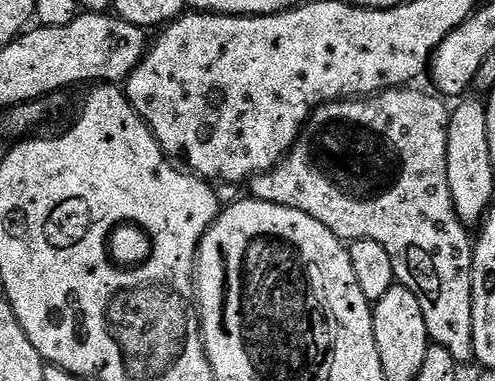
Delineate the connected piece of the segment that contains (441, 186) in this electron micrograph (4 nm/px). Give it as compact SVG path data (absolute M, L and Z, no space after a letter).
M416 87L385 89L371 97L332 101L318 107L284 160L268 173L257 173L251 178L251 196L258 201L306 211L310 219L318 219L322 227L334 231L334 235L345 243L362 239L382 243L386 255L390 255L390 263L394 263L397 282L408 288L422 307L429 342L445 349L457 363L471 362L474 358L474 311L470 287L473 238L458 219L450 195L446 171L450 109L443 105L445 102L439 96L429 93L419 93Z

